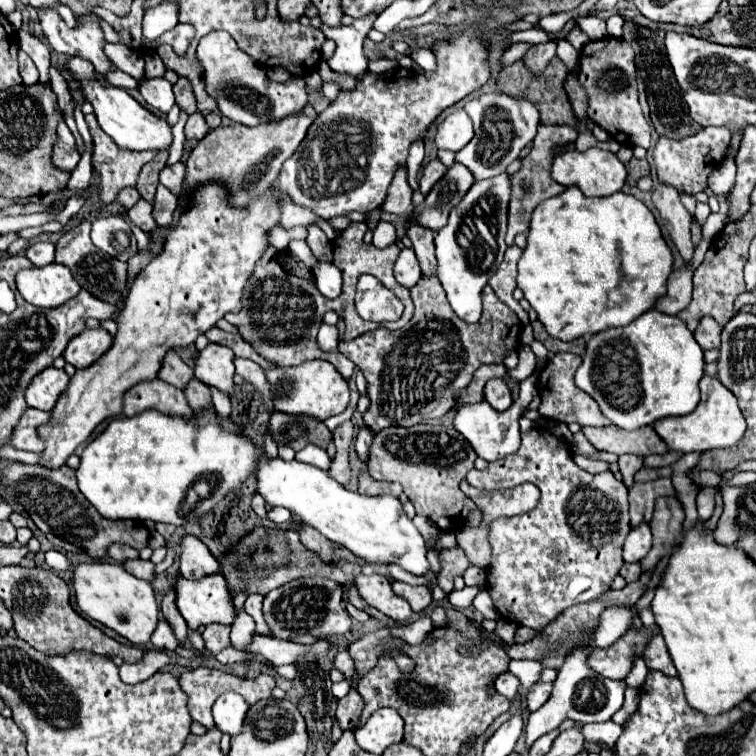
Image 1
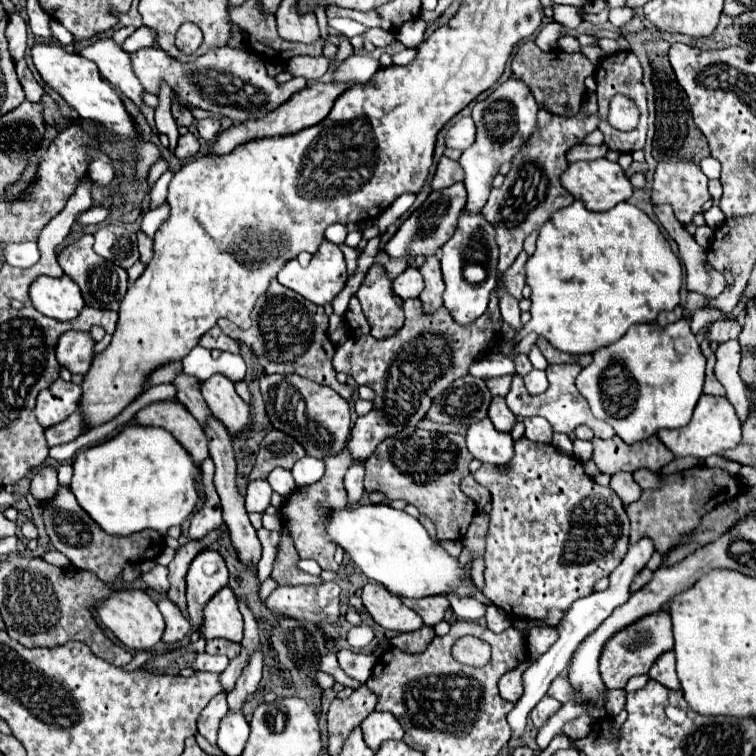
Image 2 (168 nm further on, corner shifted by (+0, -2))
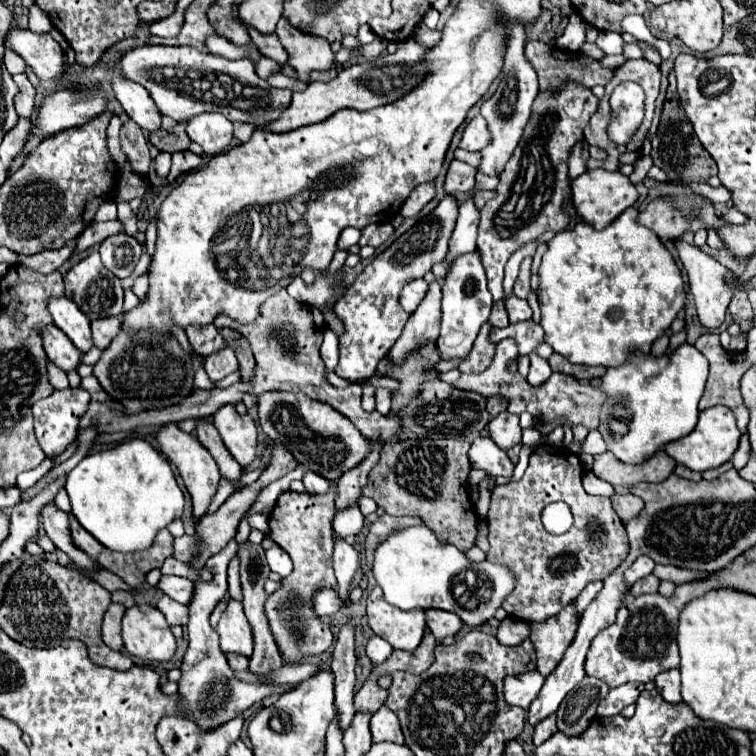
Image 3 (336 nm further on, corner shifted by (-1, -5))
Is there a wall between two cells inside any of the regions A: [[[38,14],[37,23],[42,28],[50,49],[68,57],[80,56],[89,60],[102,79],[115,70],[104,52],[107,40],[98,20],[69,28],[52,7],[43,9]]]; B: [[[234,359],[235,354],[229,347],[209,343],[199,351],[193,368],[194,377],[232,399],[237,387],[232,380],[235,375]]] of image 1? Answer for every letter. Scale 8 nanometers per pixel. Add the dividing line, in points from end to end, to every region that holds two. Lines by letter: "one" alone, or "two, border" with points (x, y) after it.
A: one
B: one

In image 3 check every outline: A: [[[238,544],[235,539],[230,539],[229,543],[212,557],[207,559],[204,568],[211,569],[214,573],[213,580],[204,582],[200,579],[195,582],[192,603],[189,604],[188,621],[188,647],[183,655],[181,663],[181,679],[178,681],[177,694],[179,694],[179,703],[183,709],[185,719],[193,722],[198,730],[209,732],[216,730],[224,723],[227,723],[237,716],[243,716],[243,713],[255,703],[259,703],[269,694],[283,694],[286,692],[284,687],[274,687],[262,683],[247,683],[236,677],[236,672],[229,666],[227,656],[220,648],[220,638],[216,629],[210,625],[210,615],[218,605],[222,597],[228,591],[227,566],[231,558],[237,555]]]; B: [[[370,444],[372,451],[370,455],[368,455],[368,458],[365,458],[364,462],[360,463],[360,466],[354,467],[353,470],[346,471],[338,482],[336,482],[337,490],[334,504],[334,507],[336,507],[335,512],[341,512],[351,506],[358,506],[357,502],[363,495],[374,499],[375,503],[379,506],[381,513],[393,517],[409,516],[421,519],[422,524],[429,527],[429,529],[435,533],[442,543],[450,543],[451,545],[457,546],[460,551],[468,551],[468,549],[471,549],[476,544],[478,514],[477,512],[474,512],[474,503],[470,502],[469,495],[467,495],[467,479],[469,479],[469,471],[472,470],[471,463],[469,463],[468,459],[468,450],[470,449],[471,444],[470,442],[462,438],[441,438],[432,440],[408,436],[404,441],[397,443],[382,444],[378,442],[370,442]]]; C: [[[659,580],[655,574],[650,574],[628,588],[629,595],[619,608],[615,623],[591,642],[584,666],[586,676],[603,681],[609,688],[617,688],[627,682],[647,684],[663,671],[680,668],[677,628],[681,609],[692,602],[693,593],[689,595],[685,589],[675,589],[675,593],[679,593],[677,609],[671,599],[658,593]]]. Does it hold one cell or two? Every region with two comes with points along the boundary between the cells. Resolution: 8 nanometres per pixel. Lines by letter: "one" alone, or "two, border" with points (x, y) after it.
A: one
B: two, border (383, 444), (380, 448), (378, 459), (368, 471), (367, 482), (361, 489), (362, 494)
C: two, border (657, 593), (649, 592), (636, 596), (629, 595)

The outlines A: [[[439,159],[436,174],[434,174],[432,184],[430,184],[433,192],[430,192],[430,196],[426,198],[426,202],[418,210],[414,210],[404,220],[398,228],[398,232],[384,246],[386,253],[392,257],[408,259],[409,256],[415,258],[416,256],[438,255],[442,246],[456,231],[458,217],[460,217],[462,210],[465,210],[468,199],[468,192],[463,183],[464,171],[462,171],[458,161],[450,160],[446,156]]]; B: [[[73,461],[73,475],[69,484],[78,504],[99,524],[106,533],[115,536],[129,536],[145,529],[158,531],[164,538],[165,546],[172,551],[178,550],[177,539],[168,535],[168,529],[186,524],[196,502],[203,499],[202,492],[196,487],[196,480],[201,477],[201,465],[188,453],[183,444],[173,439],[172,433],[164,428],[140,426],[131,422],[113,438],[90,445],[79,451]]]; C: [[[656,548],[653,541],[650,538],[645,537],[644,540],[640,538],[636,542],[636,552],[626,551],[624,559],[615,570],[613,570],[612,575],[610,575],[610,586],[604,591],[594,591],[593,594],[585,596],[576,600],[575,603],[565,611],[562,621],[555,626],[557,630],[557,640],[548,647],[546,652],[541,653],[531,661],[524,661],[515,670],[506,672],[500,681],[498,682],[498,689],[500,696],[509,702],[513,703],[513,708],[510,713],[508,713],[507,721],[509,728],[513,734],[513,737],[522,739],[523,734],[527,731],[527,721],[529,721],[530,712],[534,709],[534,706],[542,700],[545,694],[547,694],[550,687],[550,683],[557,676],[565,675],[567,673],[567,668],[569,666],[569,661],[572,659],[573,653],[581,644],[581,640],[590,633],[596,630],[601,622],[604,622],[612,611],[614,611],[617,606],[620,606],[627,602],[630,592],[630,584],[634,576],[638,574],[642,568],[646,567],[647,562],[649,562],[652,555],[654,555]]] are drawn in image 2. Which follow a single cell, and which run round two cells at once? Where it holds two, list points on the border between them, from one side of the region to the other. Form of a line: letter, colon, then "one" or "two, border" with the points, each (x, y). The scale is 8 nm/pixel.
A: two, border (462, 181), (456, 181), (447, 187), (433, 191)
B: one
C: two, border (528, 662), (520, 677), (522, 684), (521, 696), (513, 703)

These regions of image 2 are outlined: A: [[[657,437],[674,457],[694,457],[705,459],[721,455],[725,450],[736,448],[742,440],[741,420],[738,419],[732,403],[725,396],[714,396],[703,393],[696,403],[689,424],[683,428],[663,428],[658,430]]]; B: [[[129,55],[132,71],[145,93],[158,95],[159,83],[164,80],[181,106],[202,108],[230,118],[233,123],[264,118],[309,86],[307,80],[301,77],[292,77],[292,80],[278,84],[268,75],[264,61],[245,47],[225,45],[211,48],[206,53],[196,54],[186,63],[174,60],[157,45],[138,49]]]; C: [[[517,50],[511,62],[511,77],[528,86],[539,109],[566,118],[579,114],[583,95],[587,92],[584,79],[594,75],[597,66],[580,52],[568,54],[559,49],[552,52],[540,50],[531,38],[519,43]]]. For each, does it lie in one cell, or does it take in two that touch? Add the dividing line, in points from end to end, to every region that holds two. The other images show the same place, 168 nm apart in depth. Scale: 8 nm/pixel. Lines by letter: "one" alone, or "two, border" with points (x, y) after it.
A: one
B: one
C: one

